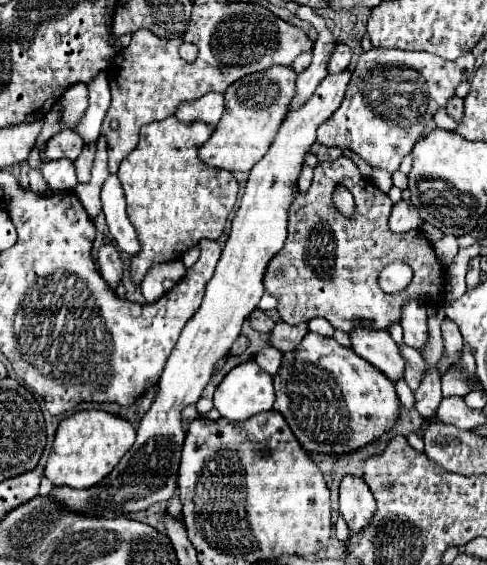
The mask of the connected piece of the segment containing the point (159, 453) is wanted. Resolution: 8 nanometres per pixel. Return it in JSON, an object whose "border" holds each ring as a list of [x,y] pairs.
{"border":[[[349,68],[339,74],[327,76],[317,86],[311,100],[285,118],[269,152],[251,168],[239,210],[235,212],[231,222],[231,236],[227,238],[215,274],[207,284],[203,304],[197,314],[185,324],[165,364],[165,370],[157,384],[157,396],[139,422],[135,444],[119,460],[113,472],[105,476],[99,484],[83,490],[55,486],[49,496],[59,506],[73,514],[89,518],[119,518],[141,512],[155,502],[167,502],[173,496],[173,490],[177,486],[181,448],[185,440],[181,410],[183,406],[195,404],[201,398],[201,392],[211,380],[217,362],[227,356],[241,332],[243,320],[255,310],[259,298],[263,296],[263,272],[267,260],[271,260],[271,256],[275,256],[283,248],[283,242],[287,238],[287,208],[295,196],[297,176],[303,166],[303,154],[315,142],[317,126],[339,108],[349,78]]]}

